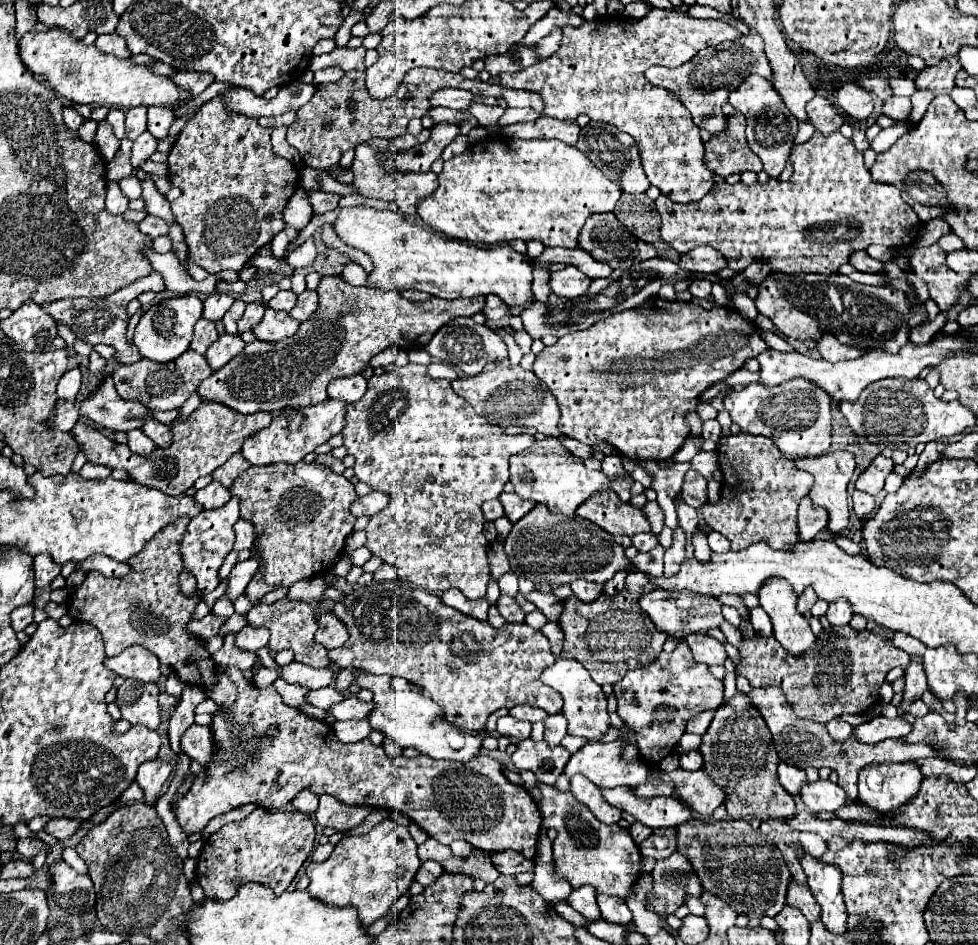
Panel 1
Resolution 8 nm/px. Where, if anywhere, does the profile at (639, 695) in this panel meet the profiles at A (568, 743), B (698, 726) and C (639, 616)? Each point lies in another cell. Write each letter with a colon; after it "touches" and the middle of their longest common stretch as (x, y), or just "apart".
A: apart
B: touches (695, 715)
C: touches (637, 667)

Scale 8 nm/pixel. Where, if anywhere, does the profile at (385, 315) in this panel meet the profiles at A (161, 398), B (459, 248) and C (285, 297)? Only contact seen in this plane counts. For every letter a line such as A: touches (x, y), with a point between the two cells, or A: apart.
A: touches (202, 380)
B: touches (458, 297)
C: apart

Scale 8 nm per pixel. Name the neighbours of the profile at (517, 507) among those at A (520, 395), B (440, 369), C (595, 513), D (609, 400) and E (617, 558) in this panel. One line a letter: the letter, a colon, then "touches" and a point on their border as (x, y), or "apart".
A: apart
B: apart
C: apart
D: apart
E: touches (525, 513)

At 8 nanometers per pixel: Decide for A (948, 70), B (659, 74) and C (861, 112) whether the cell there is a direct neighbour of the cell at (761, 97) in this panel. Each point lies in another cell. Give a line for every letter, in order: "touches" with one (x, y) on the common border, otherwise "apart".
A: apart
B: touches (747, 77)
C: apart

